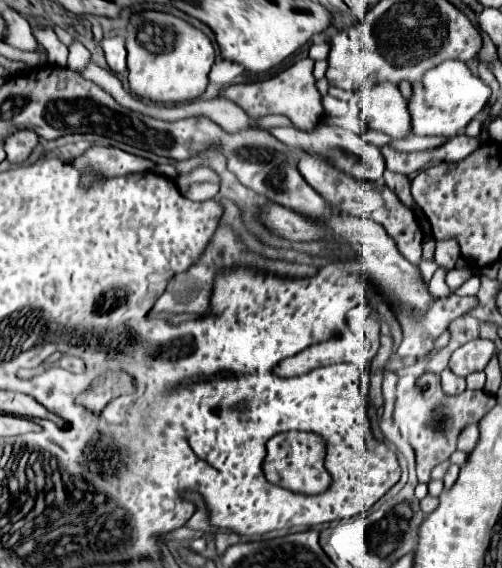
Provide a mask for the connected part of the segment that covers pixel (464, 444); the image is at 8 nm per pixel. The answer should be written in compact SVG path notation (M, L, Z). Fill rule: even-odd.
M469 424L463 428L463 432L459 434L459 450L463 452L471 452L479 442L479 426L477 424Z

